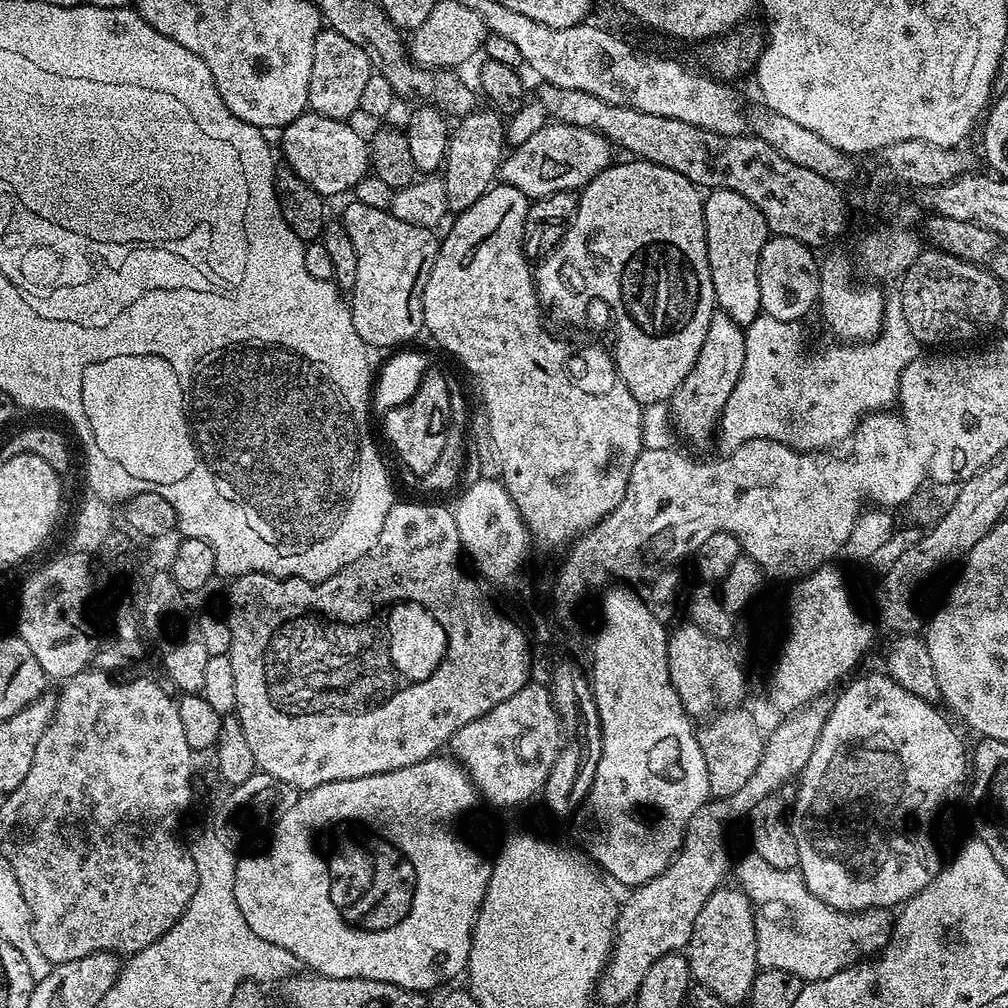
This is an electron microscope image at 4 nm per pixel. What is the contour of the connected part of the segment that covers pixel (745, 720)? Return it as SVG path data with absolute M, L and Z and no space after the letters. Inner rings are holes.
M744 706L723 709L701 724L704 725L699 725L696 740L702 746L702 758L706 758L712 796L734 796L750 782L750 778L758 770L758 764L762 762L762 750L766 743L765 733L760 733L755 718L744 709Z

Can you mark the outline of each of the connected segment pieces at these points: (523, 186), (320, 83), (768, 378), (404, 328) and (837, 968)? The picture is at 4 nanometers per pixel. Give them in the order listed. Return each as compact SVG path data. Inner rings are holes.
M549 122L538 134L515 145L503 157L499 179L522 190L530 198L549 196L555 192L583 189L603 168L613 163L613 145L607 136L582 126ZM512 152L512 153L511 153Z
M322 30L316 35L314 42L314 66L310 66L308 108L326 118L347 121L352 118L348 116L360 112L362 93L373 71L370 58L366 58L366 50L362 50L362 46L354 46L354 42L342 38L342 34Z
M892 294L884 301L884 321L873 340L863 342L832 342L829 348L808 353L804 349L804 332L799 323L758 315L746 326L746 358L742 374L726 398L726 406L718 421L718 440L724 450L742 446L751 440L777 440L799 452L824 449L829 441L840 439L853 430L870 412L888 410L900 395L902 370L921 355L922 346L910 334L906 314L902 312L899 295Z
M357 202L344 212L342 225L354 244L358 276L350 291L354 330L364 343L376 348L396 350L415 338L424 328L424 287L440 252L440 240L431 228L412 225L392 215Z
M753 850L747 854L748 856L742 857L741 860L739 857L738 860L738 868L740 864L738 884L750 898L756 913L756 954L761 969L789 971L803 982L811 982L830 978L830 974L838 974L851 964L875 957L887 944L894 923L893 913L889 909L867 908L865 912L859 914L840 912L813 894L799 871L776 869Z

